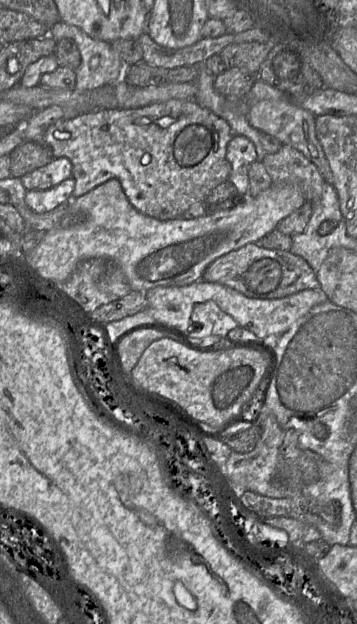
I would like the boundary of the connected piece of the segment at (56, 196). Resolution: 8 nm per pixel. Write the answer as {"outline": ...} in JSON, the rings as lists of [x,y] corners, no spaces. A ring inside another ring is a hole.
{"outline":[[[71,177],[45,190],[28,190],[25,195],[27,206],[36,213],[50,211],[66,202],[73,193],[75,180]]]}

